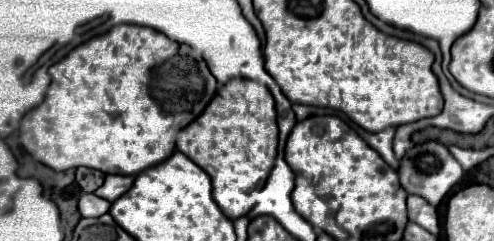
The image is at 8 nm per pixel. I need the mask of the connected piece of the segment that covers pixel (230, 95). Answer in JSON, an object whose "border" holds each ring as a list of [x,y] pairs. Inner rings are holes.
{"border":[[[230,80],[218,88],[216,98],[206,106],[204,114],[178,134],[176,148],[206,170],[212,180],[212,196],[230,220],[246,216],[254,206],[250,192],[266,184],[278,154],[278,124],[272,94],[260,82]]]}

